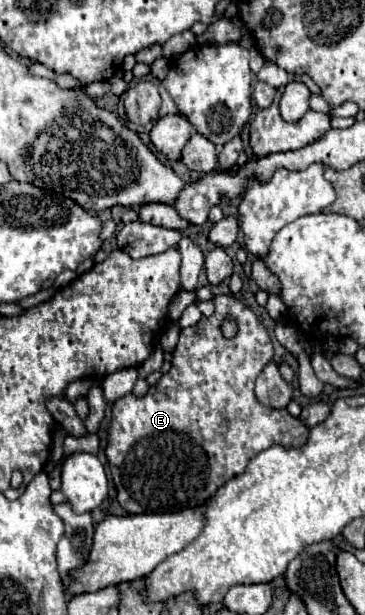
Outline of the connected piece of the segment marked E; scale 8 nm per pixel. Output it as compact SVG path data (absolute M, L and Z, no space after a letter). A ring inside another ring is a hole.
M216 295L214 303L216 313L212 317L202 317L196 325L180 331L176 351L172 353L172 373L162 375L158 383L150 385L144 397L128 393L112 405L106 459L108 465L120 467L110 469L110 473L118 491L116 499L128 513L174 513L196 507L208 501L226 481L244 473L248 461L260 451L272 447L274 443L284 447L300 447L308 439L309 429L300 419L292 417L286 409L262 405L254 395L254 381L274 355L272 341L264 325L236 297ZM224 319L234 319L238 323L236 337L226 339L222 335L220 327Z

